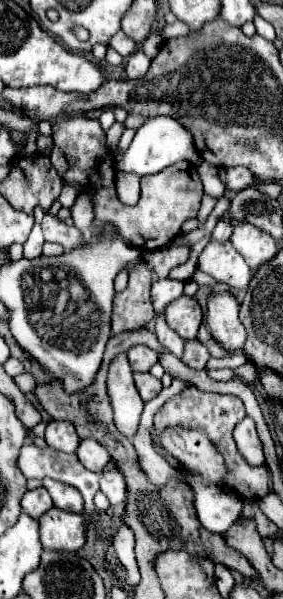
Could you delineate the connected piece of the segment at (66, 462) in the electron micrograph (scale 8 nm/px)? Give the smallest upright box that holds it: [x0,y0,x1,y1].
[20,444,102,520]

